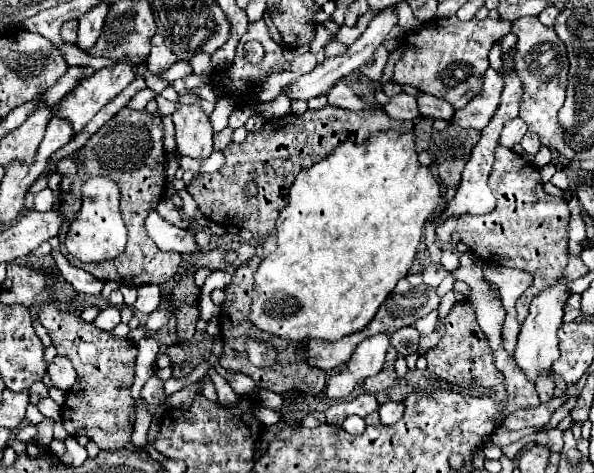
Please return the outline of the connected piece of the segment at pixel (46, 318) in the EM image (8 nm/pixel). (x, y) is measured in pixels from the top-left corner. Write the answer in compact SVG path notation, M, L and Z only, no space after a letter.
M46 303L46 305L40 307L38 321L46 327L46 331L48 331L50 339L52 339L52 345L58 349L58 355L64 355L64 357L68 357L68 329L80 329L76 333L76 337L72 337L72 341L70 341L72 351L76 347L74 367L78 371L78 377L76 377L76 383L70 389L70 393L66 391L66 401L64 401L64 407L60 409L62 411L62 425L64 425L64 429L68 431L70 437L86 435L102 451L122 449L126 443L130 443L130 435L132 435L132 425L130 423L134 421L134 413L136 413L134 411L134 397L130 395L130 387L134 383L134 361L136 361L136 355L138 355L136 345L130 339L114 337L110 331L102 331L102 329L94 327L92 323L82 321L78 309L70 309L68 311L68 309L60 309L54 303Z

